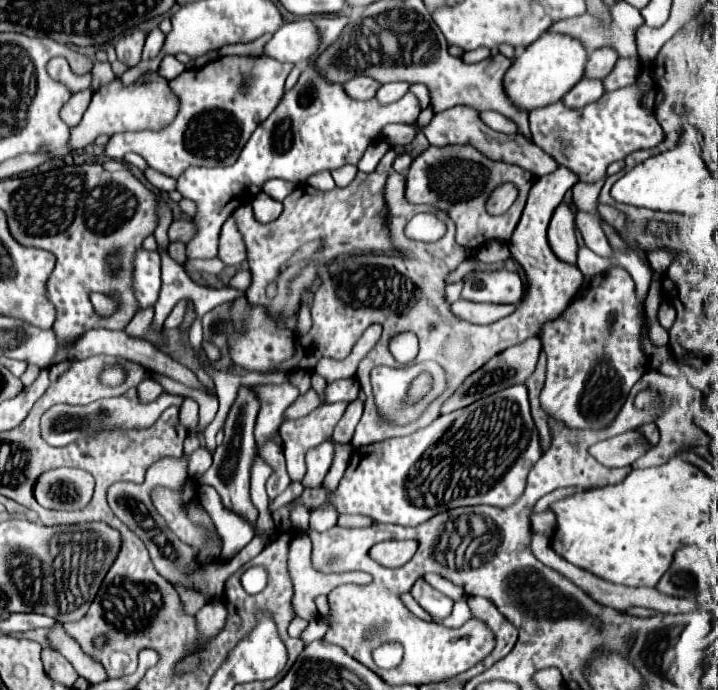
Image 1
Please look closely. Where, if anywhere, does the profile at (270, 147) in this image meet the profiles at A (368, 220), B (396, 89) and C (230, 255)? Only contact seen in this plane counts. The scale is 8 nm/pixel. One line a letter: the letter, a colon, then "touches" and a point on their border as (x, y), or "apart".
A: touches (239, 205)
B: touches (390, 102)
C: touches (224, 222)

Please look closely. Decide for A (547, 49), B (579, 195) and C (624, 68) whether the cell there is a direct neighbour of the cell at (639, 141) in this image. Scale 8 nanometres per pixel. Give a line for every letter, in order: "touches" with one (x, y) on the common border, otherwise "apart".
A: touches (545, 105)
B: touches (591, 182)
C: touches (627, 85)

